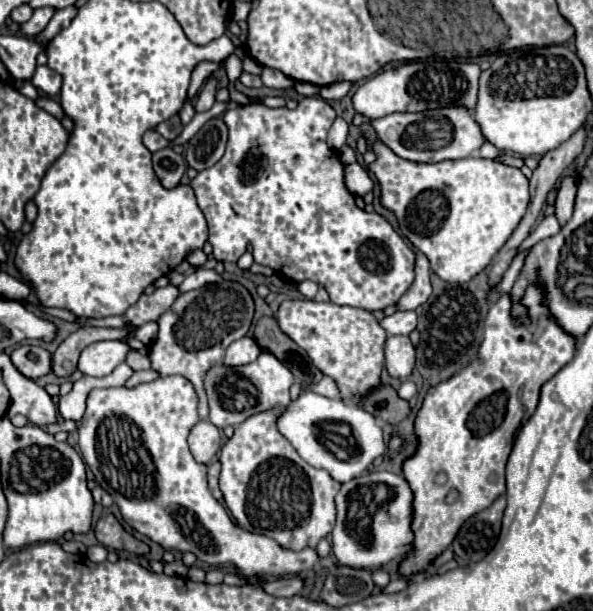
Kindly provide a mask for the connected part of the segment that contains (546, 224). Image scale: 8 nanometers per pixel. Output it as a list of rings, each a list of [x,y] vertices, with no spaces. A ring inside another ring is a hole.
[[[550,215],[550,217],[544,217],[538,225],[534,225],[532,227],[532,231],[530,231],[530,235],[522,241],[522,245],[518,247],[518,253],[522,253],[524,249],[530,249],[534,243],[538,243],[540,239],[546,239],[546,237],[552,237],[552,235],[556,235],[560,231],[560,223],[556,221],[556,217],[554,215]]]

